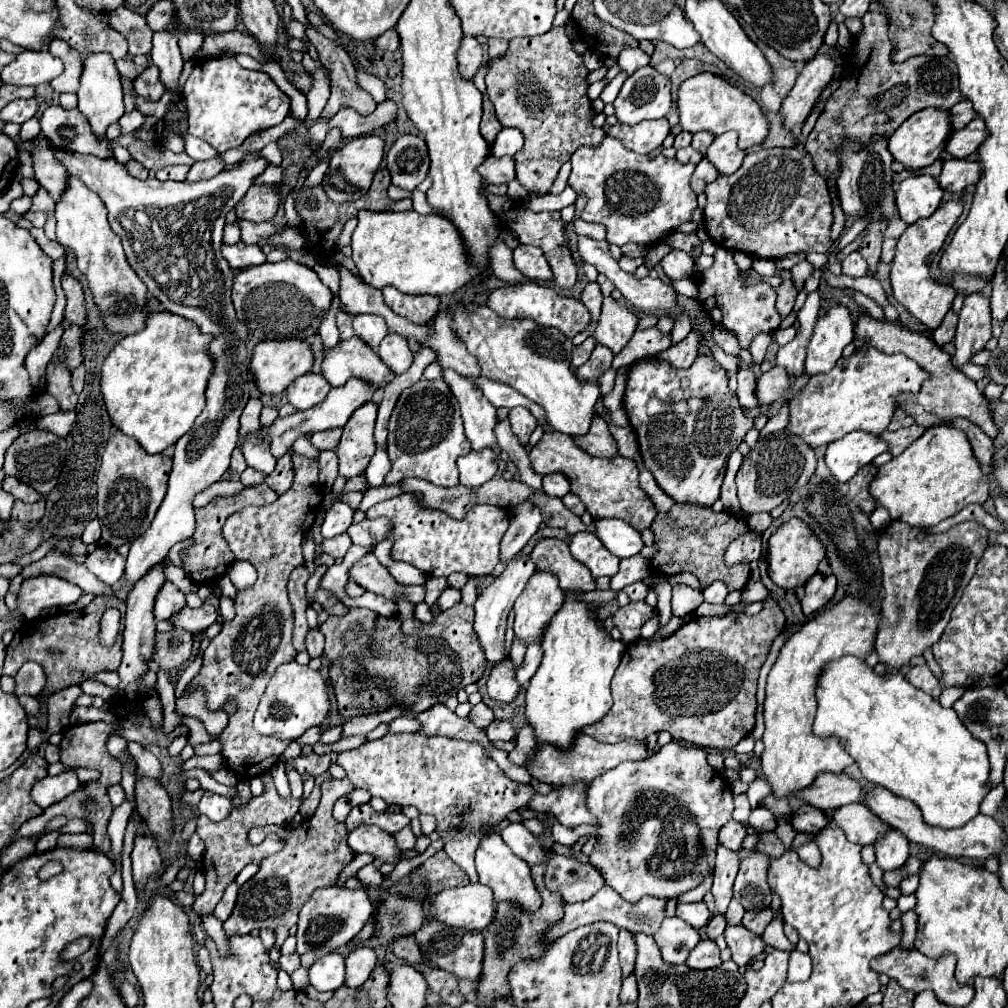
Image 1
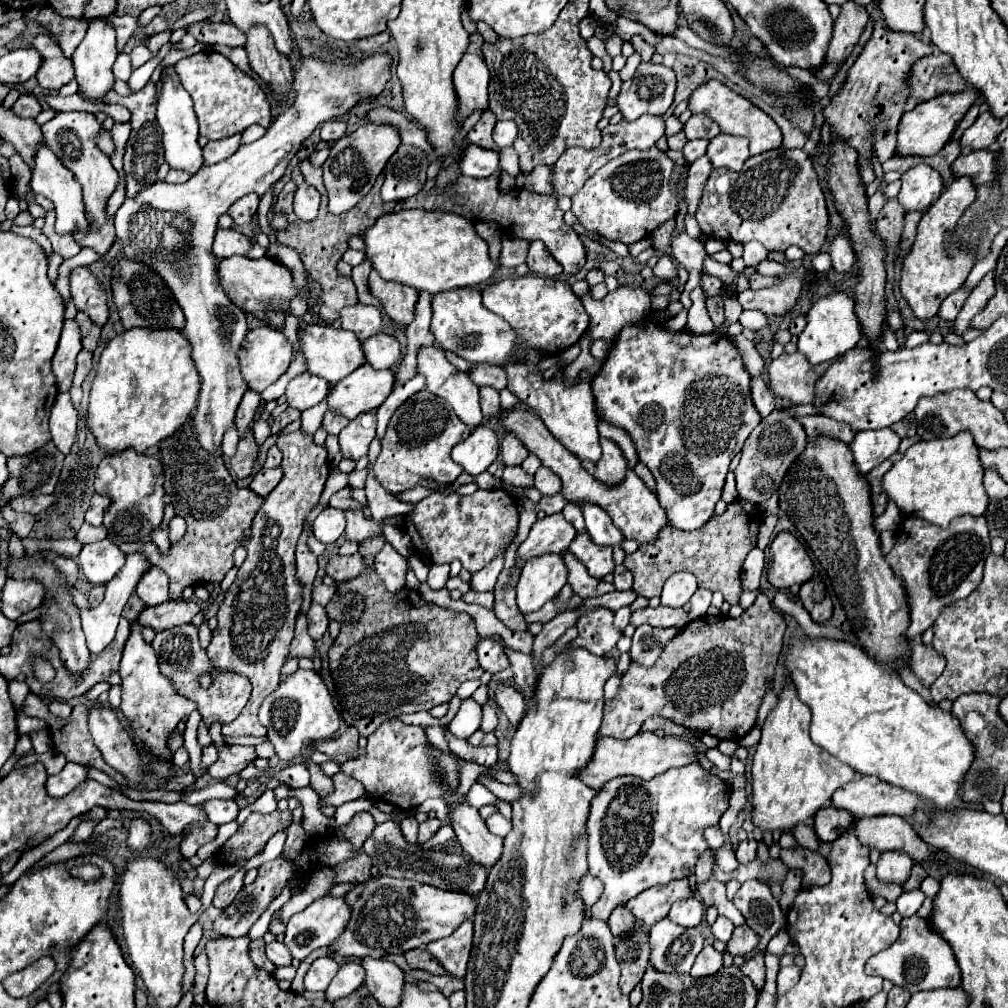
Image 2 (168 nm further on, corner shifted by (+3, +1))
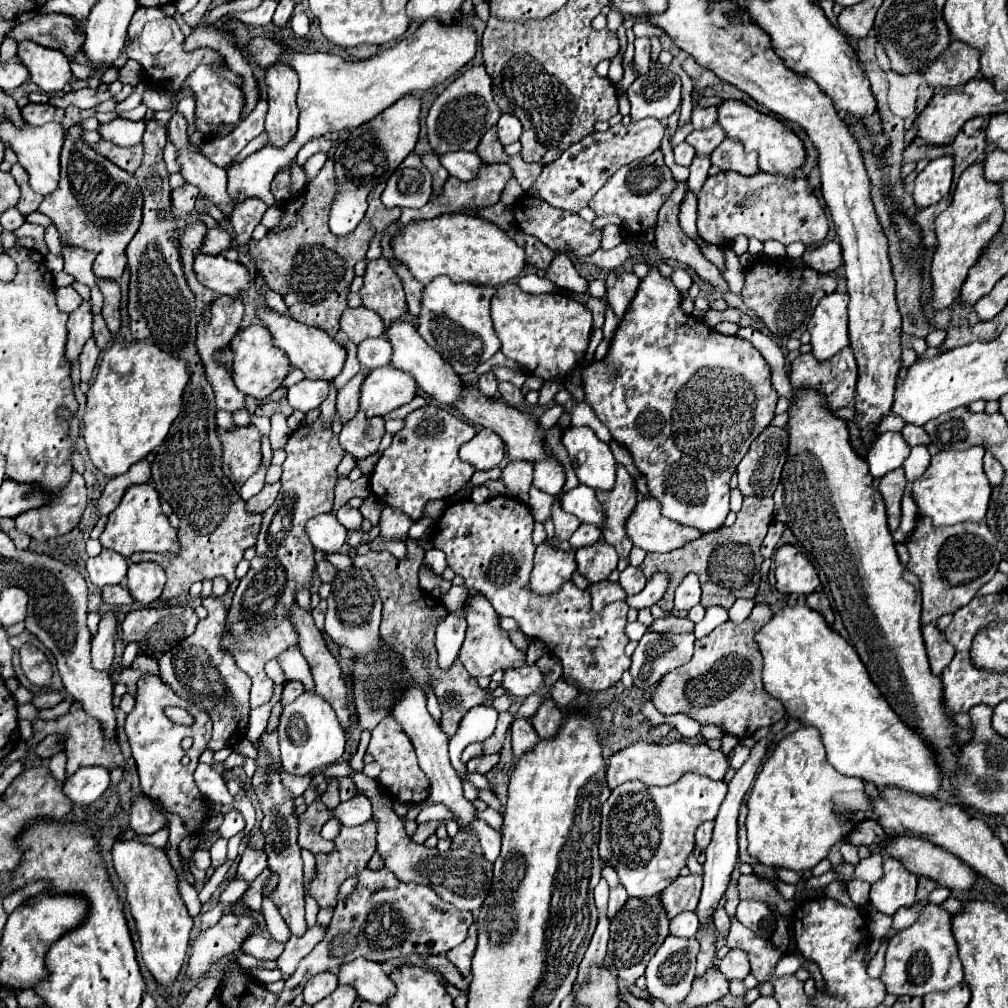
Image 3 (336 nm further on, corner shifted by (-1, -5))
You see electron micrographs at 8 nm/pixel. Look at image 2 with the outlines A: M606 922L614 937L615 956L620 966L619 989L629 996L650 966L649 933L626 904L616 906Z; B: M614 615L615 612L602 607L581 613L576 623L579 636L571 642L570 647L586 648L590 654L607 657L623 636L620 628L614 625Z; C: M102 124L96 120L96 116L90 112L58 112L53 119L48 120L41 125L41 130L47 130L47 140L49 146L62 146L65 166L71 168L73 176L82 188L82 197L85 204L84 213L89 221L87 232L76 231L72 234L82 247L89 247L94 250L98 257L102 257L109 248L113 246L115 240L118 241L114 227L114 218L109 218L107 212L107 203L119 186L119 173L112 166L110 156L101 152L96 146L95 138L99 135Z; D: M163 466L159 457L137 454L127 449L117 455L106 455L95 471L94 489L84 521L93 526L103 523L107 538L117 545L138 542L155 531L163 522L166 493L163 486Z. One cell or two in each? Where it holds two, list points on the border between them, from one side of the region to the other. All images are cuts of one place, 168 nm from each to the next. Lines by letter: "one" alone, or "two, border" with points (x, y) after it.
A: two, border (636, 919), (629, 931), (621, 937), (614, 937)
B: one
C: one
D: two, border (96, 491), (105, 494), (110, 499), (110, 503), (104, 509), (102, 522)

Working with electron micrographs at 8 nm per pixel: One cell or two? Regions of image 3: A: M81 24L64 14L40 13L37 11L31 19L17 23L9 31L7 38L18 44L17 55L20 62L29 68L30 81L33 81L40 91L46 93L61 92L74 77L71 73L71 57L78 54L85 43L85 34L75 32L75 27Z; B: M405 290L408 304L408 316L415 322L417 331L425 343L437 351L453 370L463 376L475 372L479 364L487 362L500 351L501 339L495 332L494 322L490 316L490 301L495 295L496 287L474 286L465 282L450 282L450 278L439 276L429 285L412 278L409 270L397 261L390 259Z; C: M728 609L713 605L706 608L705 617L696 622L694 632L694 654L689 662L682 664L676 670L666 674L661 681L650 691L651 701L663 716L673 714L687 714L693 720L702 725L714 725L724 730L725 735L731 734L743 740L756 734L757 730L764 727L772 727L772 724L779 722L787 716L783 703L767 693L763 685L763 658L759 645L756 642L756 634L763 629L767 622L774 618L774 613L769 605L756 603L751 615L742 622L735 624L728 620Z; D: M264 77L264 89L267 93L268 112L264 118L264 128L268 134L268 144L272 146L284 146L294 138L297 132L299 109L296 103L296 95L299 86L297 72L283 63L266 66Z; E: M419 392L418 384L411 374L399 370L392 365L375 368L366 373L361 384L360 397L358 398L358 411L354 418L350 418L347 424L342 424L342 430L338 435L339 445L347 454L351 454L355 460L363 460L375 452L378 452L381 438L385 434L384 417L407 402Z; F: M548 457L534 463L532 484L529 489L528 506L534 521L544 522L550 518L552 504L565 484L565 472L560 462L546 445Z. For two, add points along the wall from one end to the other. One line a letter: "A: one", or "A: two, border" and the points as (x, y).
A: two, border (18, 44), (24, 39), (30, 39), (46, 47), (60, 49), (71, 56)
B: two, border (424, 285), (419, 313), (414, 320)
C: two, border (727, 618), (710, 632), (696, 639)
D: one
E: two, border (358, 411), (361, 410), (368, 417), (383, 417)
F: two, border (532, 484), (544, 492), (555, 497)

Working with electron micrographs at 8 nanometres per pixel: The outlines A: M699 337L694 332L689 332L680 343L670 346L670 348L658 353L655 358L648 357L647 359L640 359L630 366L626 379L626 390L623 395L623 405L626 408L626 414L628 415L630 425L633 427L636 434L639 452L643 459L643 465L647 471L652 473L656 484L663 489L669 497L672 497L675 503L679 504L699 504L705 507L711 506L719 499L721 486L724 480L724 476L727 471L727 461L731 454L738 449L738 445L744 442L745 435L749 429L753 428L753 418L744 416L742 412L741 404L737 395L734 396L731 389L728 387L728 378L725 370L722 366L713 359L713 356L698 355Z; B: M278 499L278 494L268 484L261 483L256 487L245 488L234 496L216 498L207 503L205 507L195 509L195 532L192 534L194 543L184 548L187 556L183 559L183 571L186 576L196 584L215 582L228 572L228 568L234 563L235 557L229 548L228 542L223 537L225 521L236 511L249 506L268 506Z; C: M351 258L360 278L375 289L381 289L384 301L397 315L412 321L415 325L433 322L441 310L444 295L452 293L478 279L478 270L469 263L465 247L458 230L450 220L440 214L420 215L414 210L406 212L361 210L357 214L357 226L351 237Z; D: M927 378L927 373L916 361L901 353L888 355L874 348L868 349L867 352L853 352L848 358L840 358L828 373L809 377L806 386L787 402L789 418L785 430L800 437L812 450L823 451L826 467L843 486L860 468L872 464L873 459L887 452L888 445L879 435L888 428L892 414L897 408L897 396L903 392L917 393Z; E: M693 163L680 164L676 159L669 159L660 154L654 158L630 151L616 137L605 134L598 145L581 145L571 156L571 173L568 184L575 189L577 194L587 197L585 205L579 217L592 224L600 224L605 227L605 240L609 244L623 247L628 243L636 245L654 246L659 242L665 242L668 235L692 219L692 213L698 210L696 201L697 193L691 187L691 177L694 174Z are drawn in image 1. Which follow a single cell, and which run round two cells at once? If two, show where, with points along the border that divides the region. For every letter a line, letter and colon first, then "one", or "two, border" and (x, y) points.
A: two, border (697, 354), (686, 368), (675, 367), (664, 360), (655, 358)
B: one
C: two, border (381, 290), (391, 285), (409, 294), (436, 294), (442, 297)
D: two, border (878, 435), (863, 430), (851, 430), (843, 436), (832, 440), (823, 451)
E: one

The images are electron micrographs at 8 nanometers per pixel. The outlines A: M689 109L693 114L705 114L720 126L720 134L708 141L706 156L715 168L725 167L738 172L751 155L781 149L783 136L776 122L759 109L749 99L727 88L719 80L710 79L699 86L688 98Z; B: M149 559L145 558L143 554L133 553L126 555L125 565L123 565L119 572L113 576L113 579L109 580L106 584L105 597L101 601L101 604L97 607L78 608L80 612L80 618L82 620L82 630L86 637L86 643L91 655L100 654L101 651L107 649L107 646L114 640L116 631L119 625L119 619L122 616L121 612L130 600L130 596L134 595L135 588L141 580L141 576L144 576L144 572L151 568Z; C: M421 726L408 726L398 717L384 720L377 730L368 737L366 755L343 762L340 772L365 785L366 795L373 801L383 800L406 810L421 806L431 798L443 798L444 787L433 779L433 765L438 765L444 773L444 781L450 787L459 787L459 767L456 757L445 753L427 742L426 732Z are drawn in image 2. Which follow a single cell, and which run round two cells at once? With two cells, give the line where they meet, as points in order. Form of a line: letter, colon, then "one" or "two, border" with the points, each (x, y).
A: two, border (720, 133), (743, 136), (749, 142), (749, 151), (752, 154)
B: one
C: one

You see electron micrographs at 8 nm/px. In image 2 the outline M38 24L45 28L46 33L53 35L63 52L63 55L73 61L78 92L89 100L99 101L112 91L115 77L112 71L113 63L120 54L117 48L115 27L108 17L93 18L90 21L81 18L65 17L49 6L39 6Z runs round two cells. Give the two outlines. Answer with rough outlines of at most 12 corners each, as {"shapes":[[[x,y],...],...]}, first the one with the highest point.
{"shapes":[[[39,6],[37,21],[68,59],[85,38],[88,21]],[[108,17],[88,21],[72,58],[78,92],[112,91],[120,53]]]}

